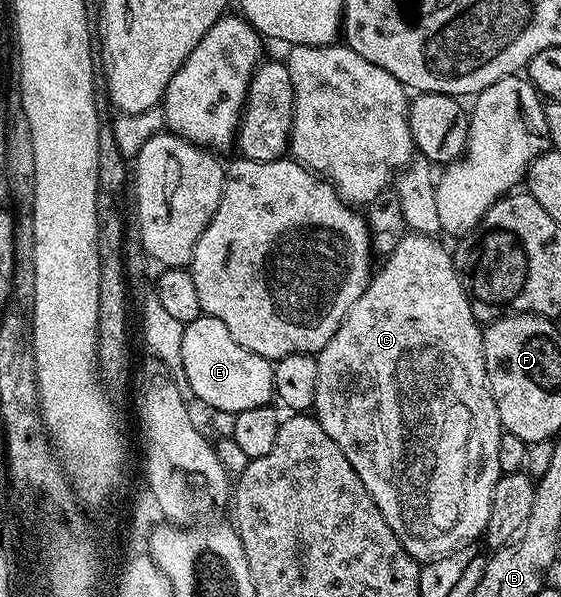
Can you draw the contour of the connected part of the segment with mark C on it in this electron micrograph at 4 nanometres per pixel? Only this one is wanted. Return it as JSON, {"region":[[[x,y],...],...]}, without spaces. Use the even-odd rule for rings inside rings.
{"region":[[[405,233],[404,239],[394,248],[392,254],[383,259],[384,267],[373,273],[367,288],[358,296],[358,300],[346,312],[338,332],[316,355],[318,364],[318,388],[316,389],[316,404],[314,416],[326,428],[330,440],[342,448],[346,460],[358,472],[366,492],[374,500],[378,512],[390,524],[394,536],[402,544],[407,554],[423,564],[441,558],[443,554],[451,554],[465,544],[472,544],[483,535],[486,524],[490,520],[490,504],[494,496],[494,484],[500,479],[500,465],[498,464],[498,440],[502,433],[498,408],[488,390],[488,377],[484,363],[484,335],[481,323],[477,322],[468,303],[464,285],[456,275],[452,263],[452,255],[436,243],[435,237],[427,234]]]}

